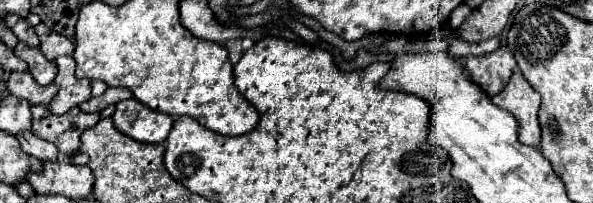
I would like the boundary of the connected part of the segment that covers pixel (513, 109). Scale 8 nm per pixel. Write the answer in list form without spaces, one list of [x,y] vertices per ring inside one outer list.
[[[514,70],[506,88],[492,98],[492,102],[514,114],[518,120],[518,136],[520,142],[528,144],[528,146],[538,146],[540,144],[540,126],[538,126],[538,108],[540,108],[540,94],[536,94],[536,90],[532,90],[532,86],[528,84],[528,80]]]

